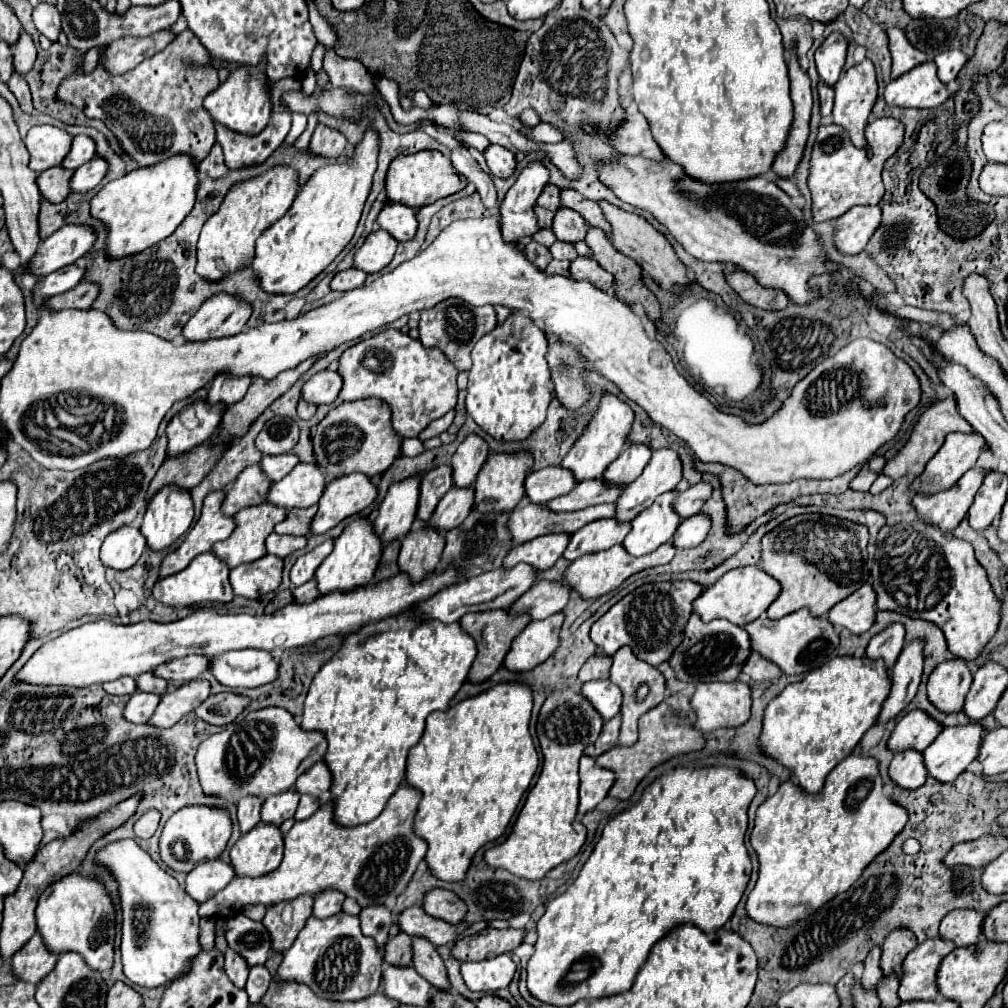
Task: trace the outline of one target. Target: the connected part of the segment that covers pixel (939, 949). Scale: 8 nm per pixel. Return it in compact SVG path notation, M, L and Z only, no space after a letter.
M927 940L919 944L907 958L903 960L903 974L901 974L901 986L899 986L899 998L903 1002L909 1000L935 1000L937 984L935 984L935 972L941 964L941 960L953 950L953 942L945 940Z

